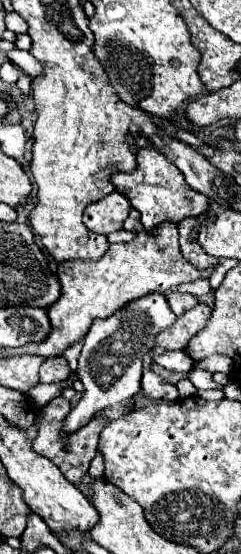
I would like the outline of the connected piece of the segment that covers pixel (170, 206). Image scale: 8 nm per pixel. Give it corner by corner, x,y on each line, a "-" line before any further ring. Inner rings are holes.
146,143
144,147
138,147
134,173
116,171
116,173
112,173
110,181
114,183
114,187
120,193
124,193
130,199
132,207
140,211
142,225
148,231
154,229
156,225
164,223
164,221
178,223
184,217
200,215
200,213
208,211
208,197
192,191
192,187
184,181
184,175
180,173
180,169
174,163
170,163
168,157
164,157
164,153
150,147
150,143

